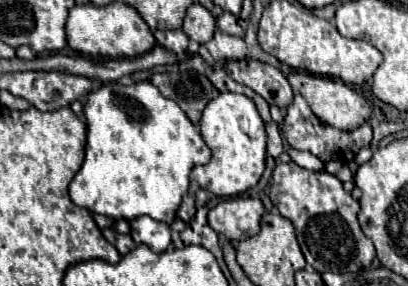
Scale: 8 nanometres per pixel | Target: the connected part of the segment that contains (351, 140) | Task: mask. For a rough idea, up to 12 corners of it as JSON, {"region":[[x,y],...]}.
{"region":[[301,94],[281,124],[291,148],[351,164],[373,138],[369,122],[339,130]]}

